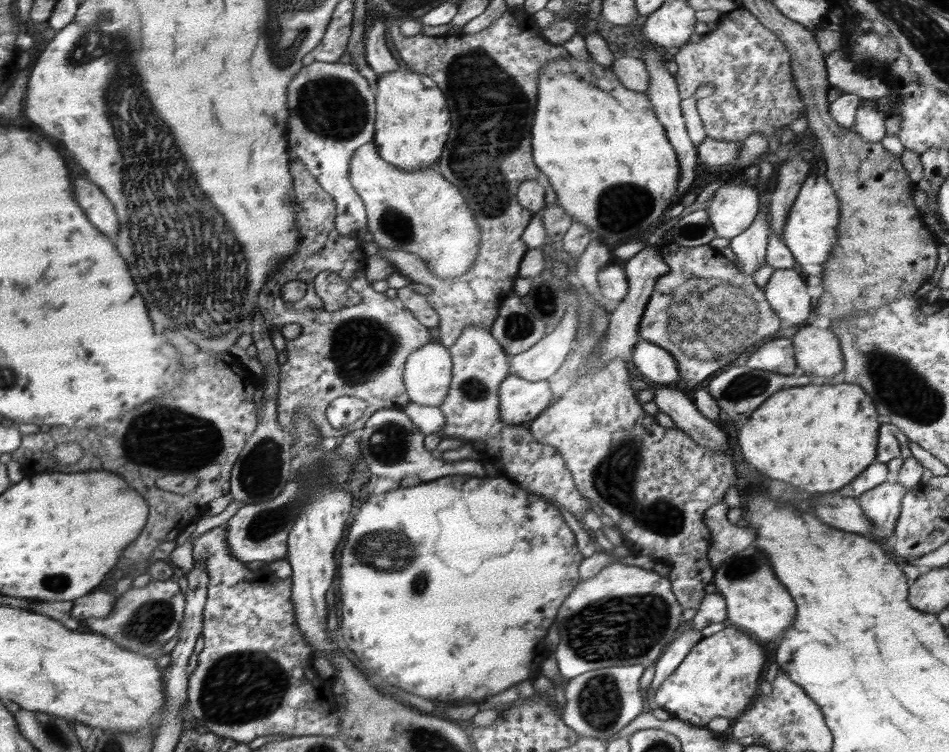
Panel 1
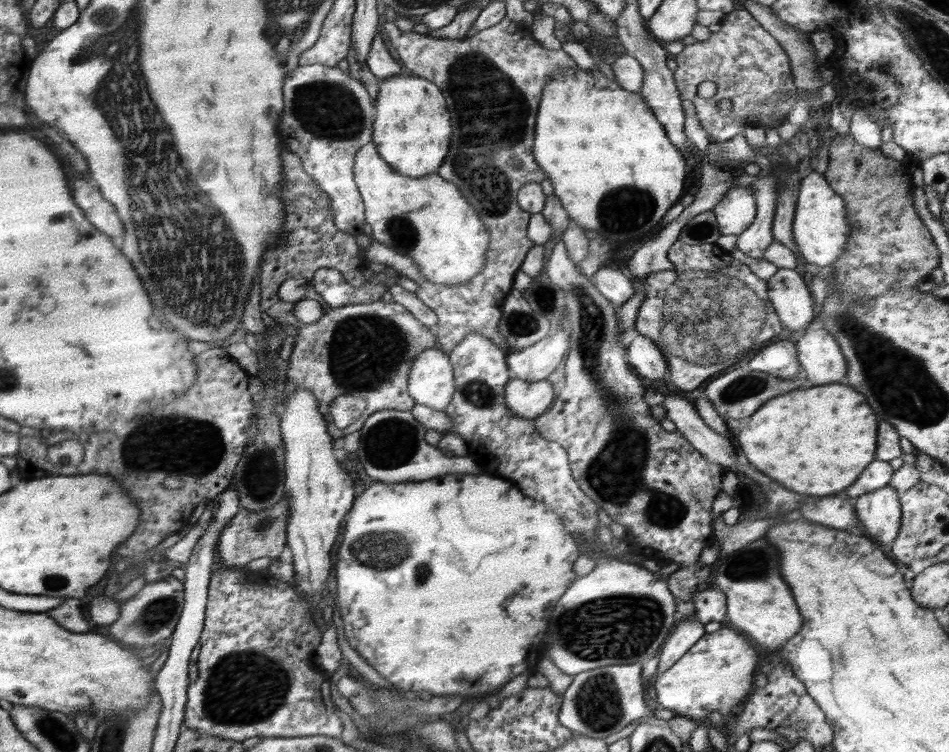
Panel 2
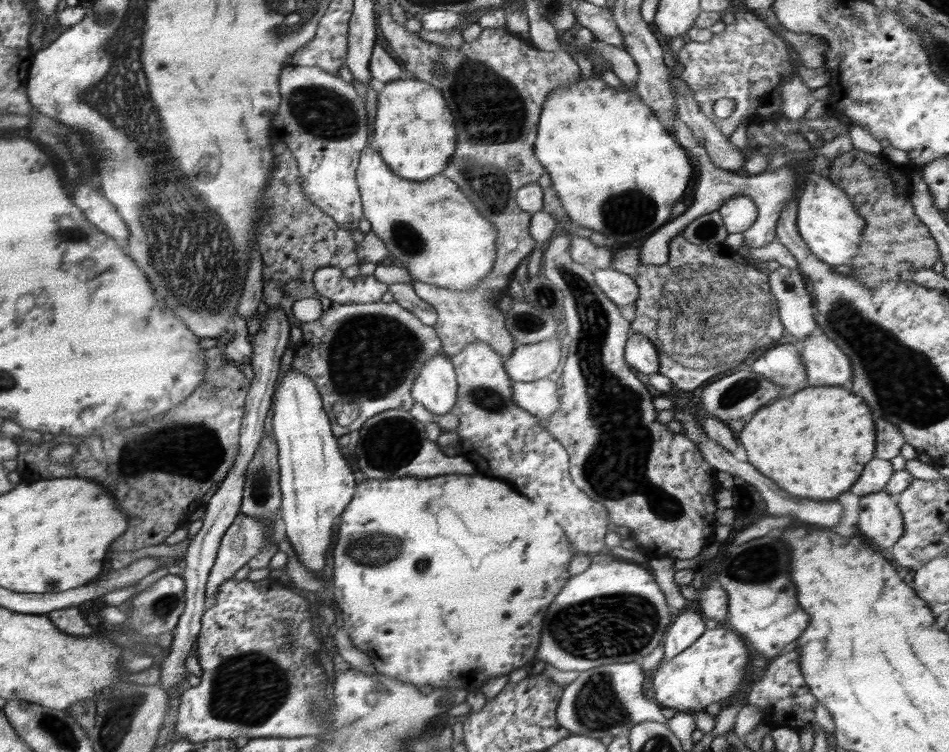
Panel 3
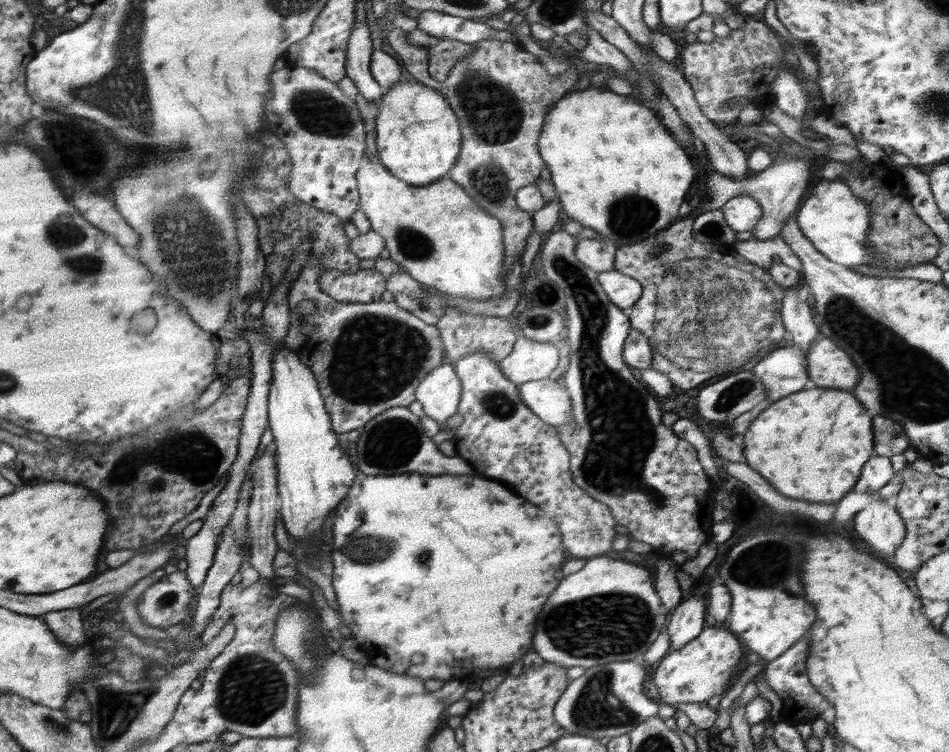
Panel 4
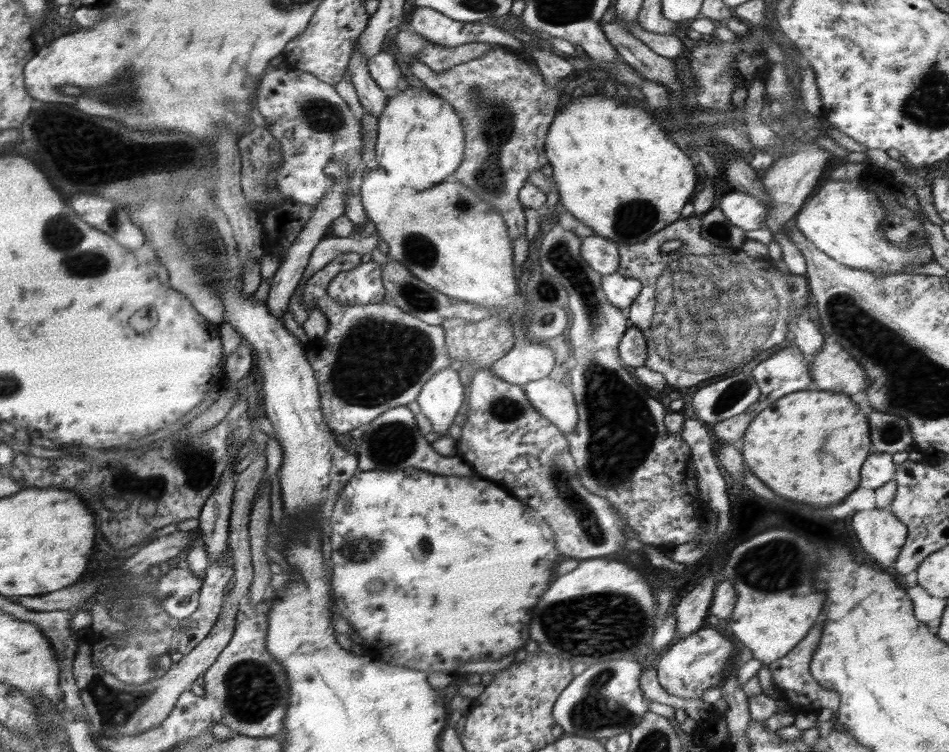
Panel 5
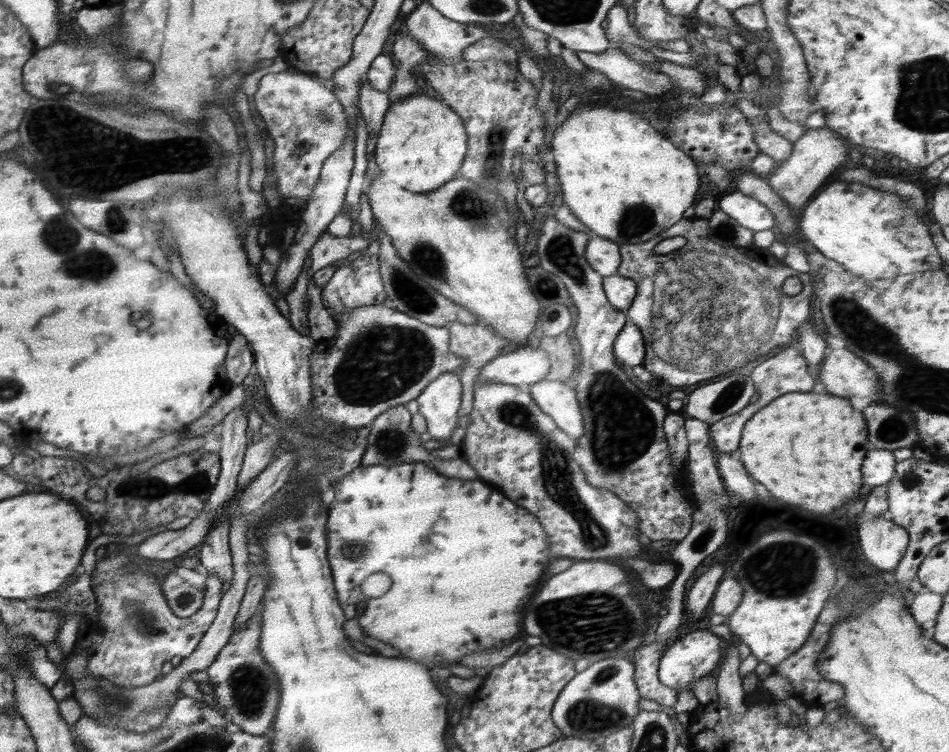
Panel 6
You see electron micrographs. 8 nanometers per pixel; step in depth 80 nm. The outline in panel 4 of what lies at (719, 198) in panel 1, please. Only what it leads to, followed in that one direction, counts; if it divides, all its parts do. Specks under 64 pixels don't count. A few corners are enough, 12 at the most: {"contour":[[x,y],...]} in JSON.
{"contour":[[736,196],[721,208],[736,232],[752,230],[762,216],[754,198]]}

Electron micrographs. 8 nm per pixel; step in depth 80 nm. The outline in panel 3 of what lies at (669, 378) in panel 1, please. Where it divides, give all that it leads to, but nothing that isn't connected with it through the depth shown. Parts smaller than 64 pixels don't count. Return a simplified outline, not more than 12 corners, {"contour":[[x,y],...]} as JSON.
{"contour":[[642,333],[626,343],[624,358],[642,374],[659,372],[657,348]]}

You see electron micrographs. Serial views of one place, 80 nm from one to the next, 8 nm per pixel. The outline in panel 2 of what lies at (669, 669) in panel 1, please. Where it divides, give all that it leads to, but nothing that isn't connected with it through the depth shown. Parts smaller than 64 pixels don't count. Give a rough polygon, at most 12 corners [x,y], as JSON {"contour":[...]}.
{"contour":[[694,615],[680,617],[659,654],[664,675],[706,635]]}

